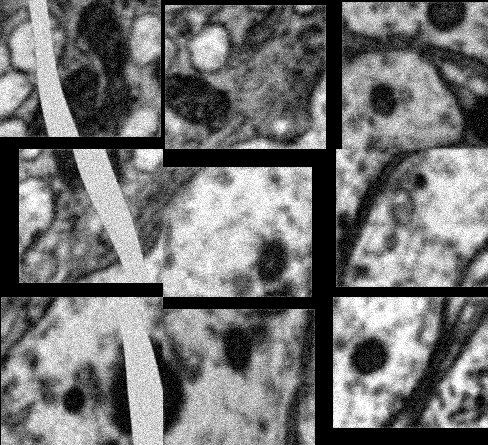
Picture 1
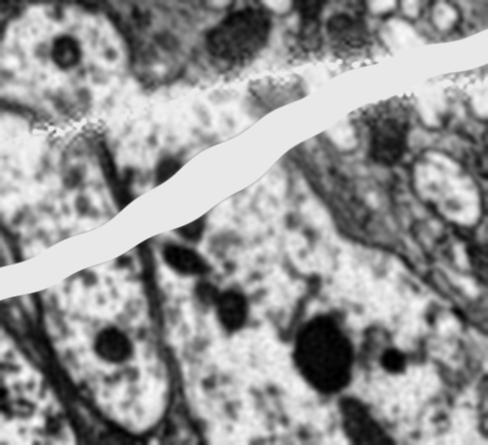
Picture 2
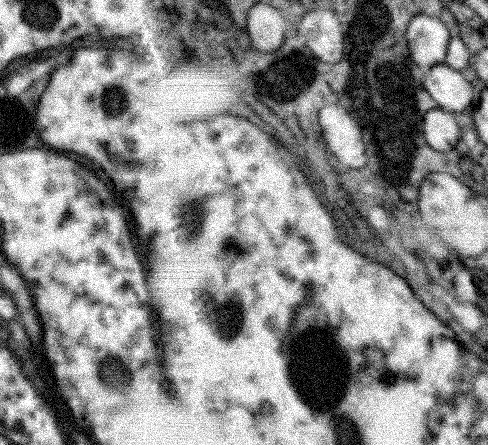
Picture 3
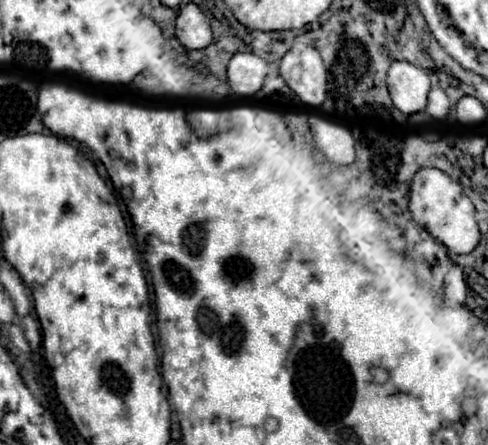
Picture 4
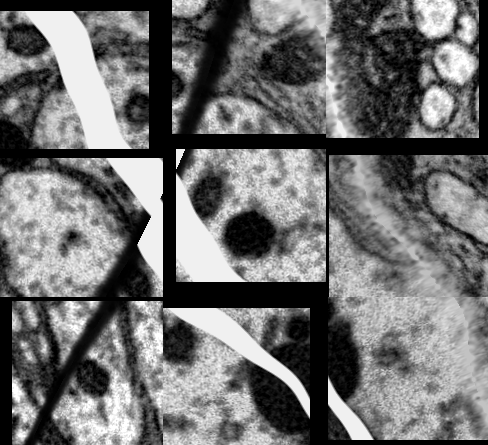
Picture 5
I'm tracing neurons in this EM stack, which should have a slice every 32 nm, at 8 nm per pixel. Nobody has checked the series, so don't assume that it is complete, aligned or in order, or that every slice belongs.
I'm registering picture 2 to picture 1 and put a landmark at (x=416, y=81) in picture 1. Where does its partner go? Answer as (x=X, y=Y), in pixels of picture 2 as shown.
(x=27, y=35)

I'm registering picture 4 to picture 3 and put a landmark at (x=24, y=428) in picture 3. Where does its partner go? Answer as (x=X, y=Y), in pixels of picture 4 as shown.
(x=24, y=436)

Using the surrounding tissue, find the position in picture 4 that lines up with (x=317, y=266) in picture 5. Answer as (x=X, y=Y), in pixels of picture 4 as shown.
(x=301, y=299)

